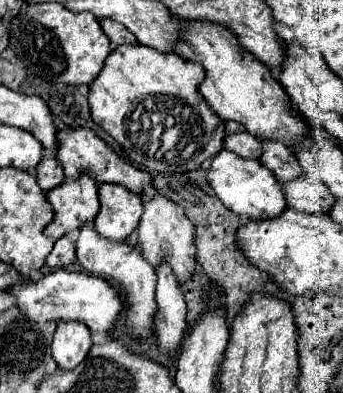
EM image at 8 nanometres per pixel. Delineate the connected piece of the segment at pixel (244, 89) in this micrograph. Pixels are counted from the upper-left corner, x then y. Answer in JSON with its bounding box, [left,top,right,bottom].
[174,19,308,145]

